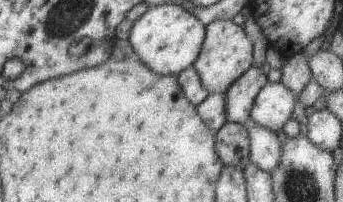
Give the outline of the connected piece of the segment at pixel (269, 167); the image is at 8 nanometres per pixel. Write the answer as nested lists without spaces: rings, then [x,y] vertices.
[[[251,118],[243,125],[250,136],[250,158],[251,161],[266,172],[274,172],[280,164],[282,154],[282,143],[278,134],[258,126]]]

